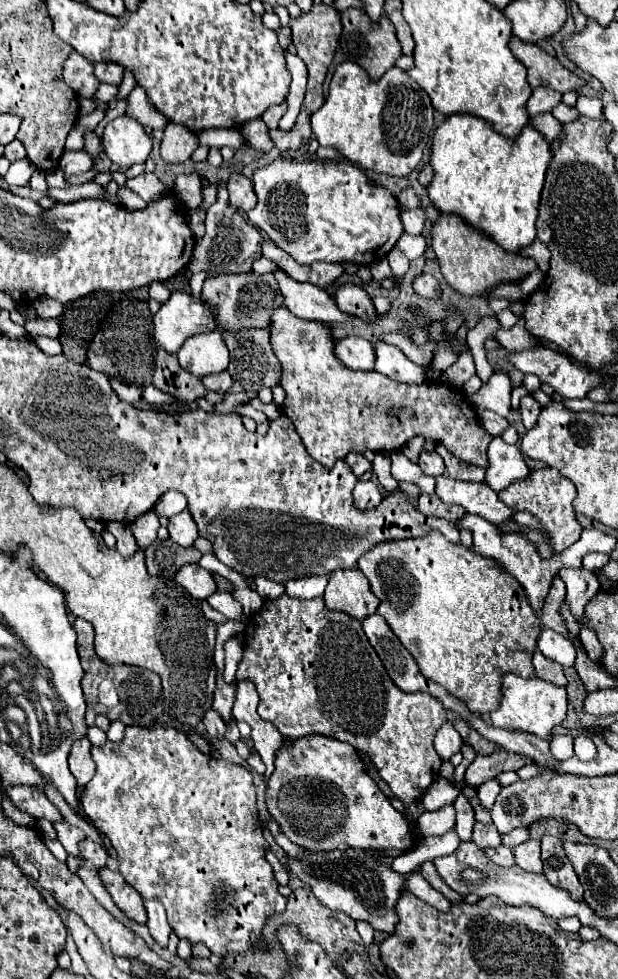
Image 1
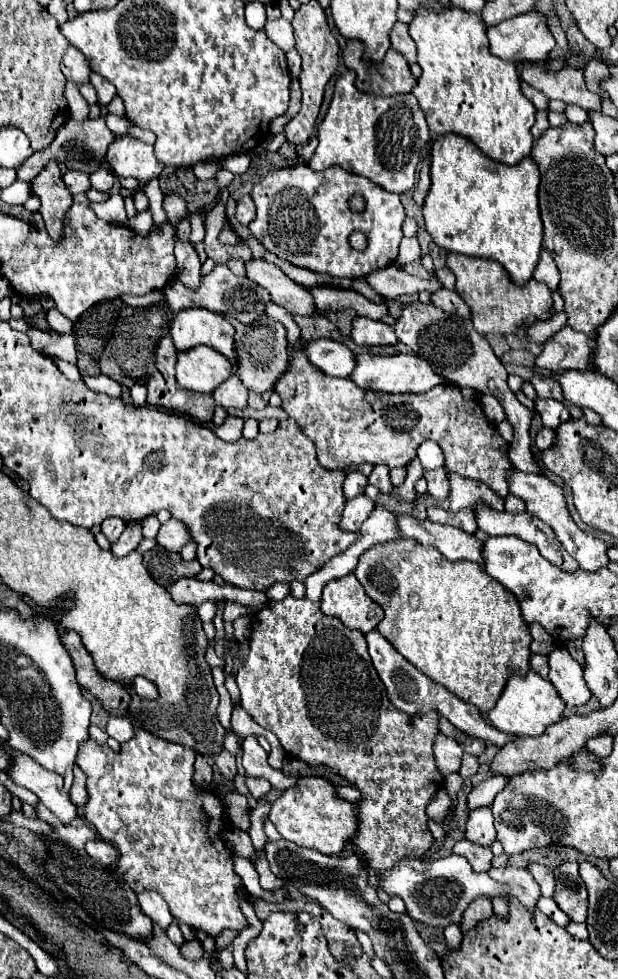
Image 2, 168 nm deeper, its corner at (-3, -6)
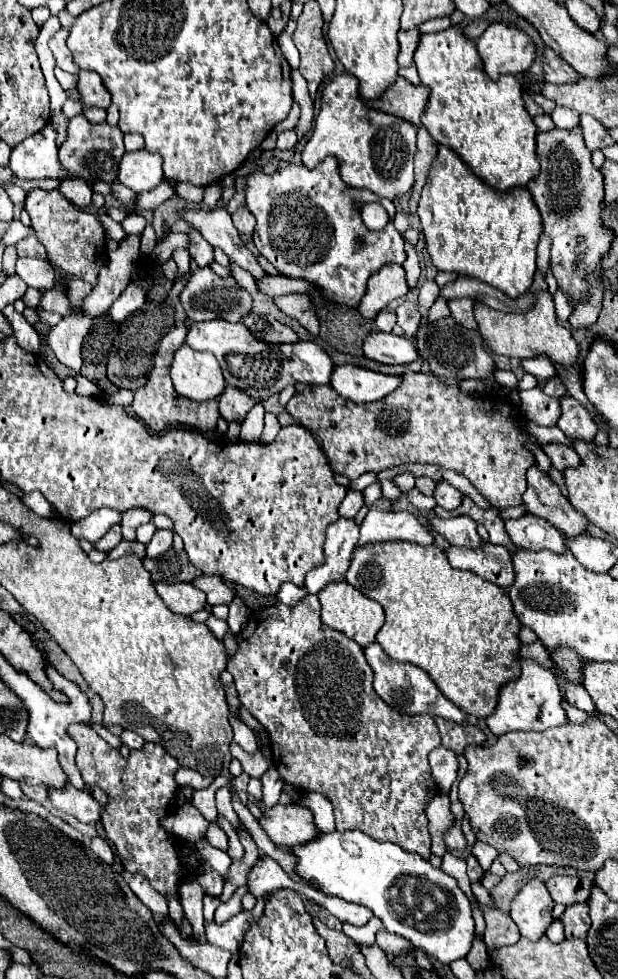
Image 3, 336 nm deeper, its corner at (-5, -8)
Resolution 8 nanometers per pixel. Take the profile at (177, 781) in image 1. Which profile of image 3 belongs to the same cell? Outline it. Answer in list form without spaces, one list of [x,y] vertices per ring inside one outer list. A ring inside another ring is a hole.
[[[72,724],[68,728],[70,738],[78,744],[78,754],[76,754],[76,764],[80,766],[82,780],[86,784],[96,784],[108,794],[108,804],[102,808],[102,824],[106,830],[108,840],[116,846],[118,856],[122,860],[124,872],[128,874],[140,874],[148,878],[148,882],[164,896],[164,898],[176,898],[180,900],[178,888],[182,876],[182,860],[180,860],[180,840],[176,840],[170,832],[162,828],[162,820],[174,812],[174,798],[178,794],[178,784],[174,780],[176,770],[180,764],[176,758],[170,758],[170,754],[160,748],[158,744],[144,744],[142,750],[132,750],[128,758],[122,758],[116,748],[110,748],[88,724]]]

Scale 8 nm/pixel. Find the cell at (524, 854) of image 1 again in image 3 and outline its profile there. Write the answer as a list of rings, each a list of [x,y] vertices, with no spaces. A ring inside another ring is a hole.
[[[552,876],[546,882],[546,888],[556,904],[574,904],[584,902],[590,896],[592,880],[576,878],[576,876]]]

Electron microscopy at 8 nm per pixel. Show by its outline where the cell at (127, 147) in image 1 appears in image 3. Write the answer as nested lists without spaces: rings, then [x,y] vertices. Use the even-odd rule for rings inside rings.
[[[146,148],[136,152],[126,152],[120,160],[118,182],[128,186],[134,192],[146,192],[156,188],[164,180],[162,158],[160,154],[152,154]]]

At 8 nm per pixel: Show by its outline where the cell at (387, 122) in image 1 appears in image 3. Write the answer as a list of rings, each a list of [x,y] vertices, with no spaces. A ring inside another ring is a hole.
[[[340,74],[336,76],[326,88],[322,96],[322,106],[314,122],[314,130],[306,146],[302,148],[302,164],[308,168],[314,168],[320,164],[326,156],[336,156],[340,162],[340,176],[348,186],[354,188],[368,188],[378,196],[398,200],[402,198],[414,184],[414,154],[416,154],[416,134],[418,126],[412,126],[412,122],[406,122],[404,118],[396,118],[394,114],[376,112],[372,108],[366,108],[360,92],[356,76],[352,74]]]

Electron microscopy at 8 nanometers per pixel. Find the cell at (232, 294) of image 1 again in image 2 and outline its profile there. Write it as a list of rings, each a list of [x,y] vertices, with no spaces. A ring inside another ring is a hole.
[[[218,264],[210,274],[202,276],[200,286],[196,290],[186,288],[178,278],[174,278],[166,284],[164,294],[174,312],[180,312],[186,308],[206,308],[216,314],[230,314],[242,324],[250,324],[250,320],[256,320],[258,316],[262,316],[266,302],[270,300],[270,296],[264,288],[258,288],[258,284],[250,284],[250,280],[246,280],[246,278],[234,276],[226,264]]]

